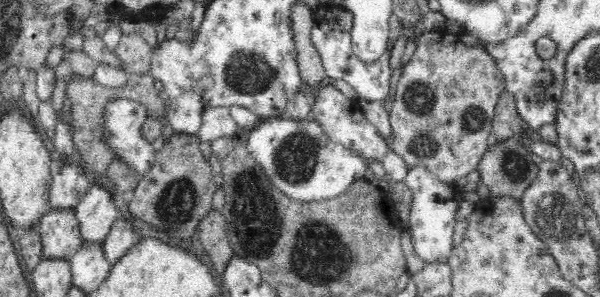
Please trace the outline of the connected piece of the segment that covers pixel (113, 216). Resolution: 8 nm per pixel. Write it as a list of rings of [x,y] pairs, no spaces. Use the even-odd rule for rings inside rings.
[[[91,185],[74,212],[80,239],[86,245],[102,244],[113,222],[118,219],[113,194],[102,185]]]

